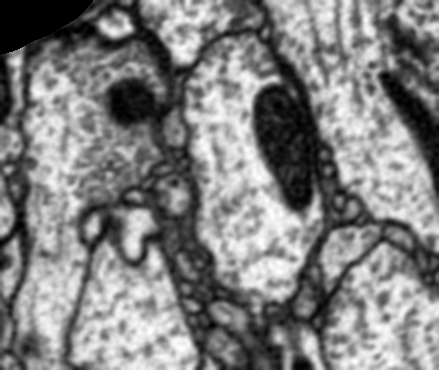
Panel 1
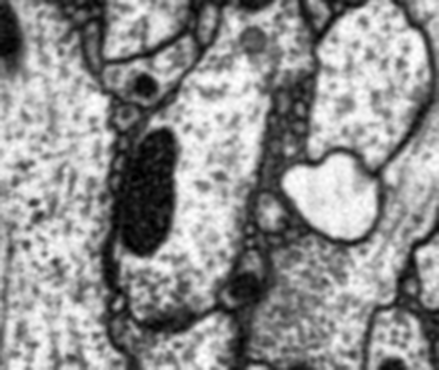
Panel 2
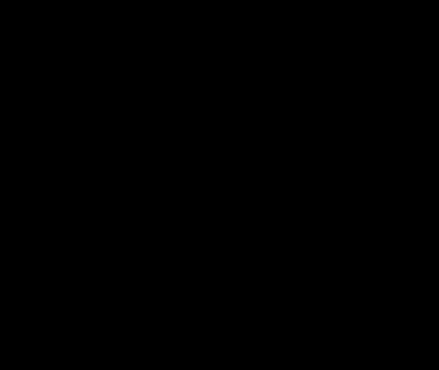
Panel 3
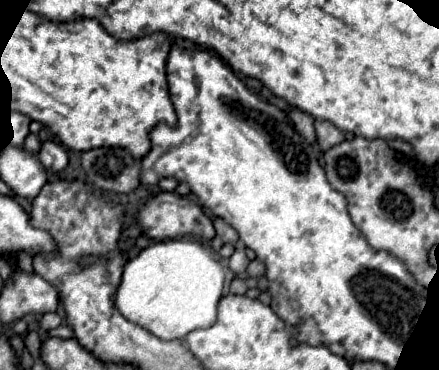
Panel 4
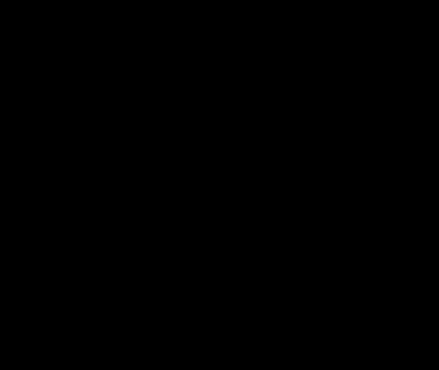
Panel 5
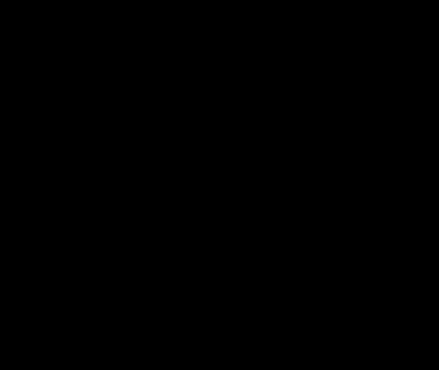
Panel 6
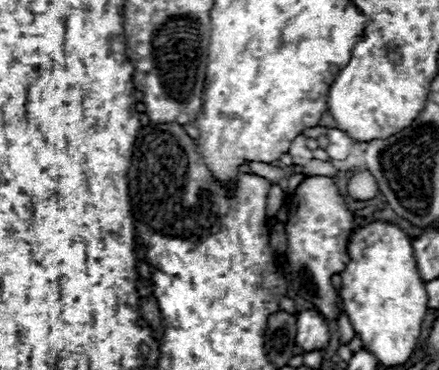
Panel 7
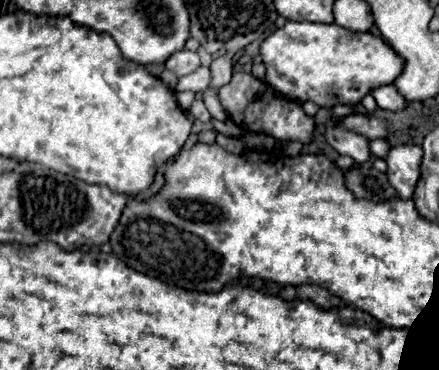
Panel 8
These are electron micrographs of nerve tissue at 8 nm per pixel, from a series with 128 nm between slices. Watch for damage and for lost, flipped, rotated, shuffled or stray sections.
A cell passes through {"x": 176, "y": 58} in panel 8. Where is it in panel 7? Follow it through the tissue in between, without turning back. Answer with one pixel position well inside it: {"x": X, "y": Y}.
{"x": 341, "y": 144}

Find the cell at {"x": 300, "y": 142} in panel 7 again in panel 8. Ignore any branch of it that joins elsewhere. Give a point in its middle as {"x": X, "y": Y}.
{"x": 197, "y": 108}

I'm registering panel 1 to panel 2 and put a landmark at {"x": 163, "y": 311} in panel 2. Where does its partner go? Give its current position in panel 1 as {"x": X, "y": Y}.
{"x": 226, "y": 56}

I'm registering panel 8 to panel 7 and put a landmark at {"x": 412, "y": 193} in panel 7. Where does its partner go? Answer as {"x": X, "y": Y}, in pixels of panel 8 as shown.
{"x": 255, "y": 13}

